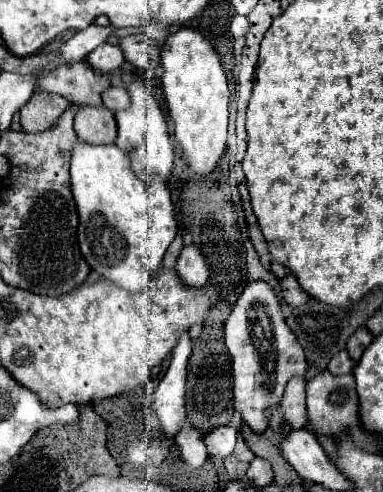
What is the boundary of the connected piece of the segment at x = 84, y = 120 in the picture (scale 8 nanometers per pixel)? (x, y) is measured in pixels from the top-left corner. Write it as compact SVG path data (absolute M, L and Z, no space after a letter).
M104 106L78 108L74 116L74 130L78 138L88 144L114 144L118 136L114 114Z

